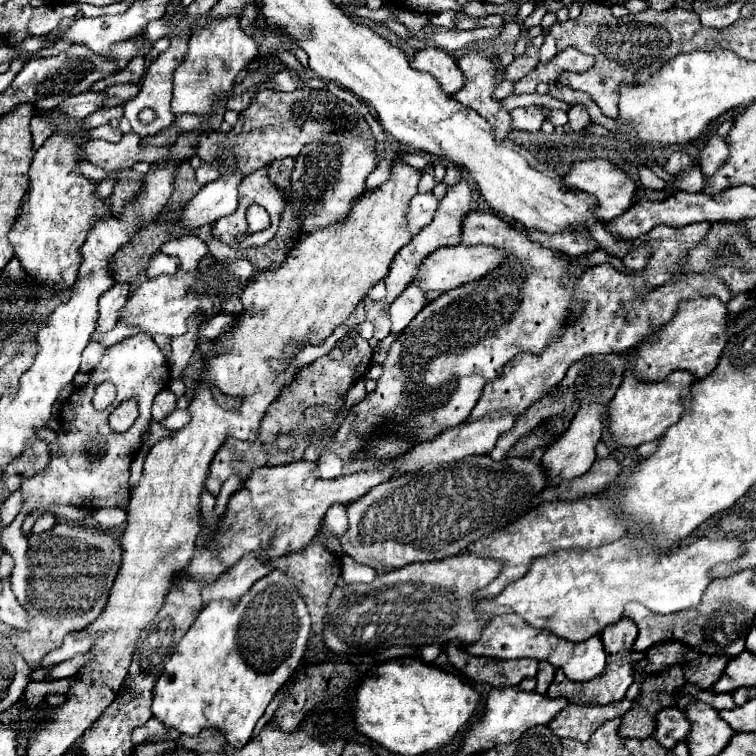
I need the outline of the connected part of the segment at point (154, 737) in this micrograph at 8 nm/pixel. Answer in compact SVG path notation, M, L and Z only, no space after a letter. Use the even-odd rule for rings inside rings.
M154 716L146 724L138 726L132 732L132 742L136 746L138 744L144 744L144 742L164 742L164 740L178 740L178 738L180 738L180 732L176 728L166 726L164 722L160 722Z

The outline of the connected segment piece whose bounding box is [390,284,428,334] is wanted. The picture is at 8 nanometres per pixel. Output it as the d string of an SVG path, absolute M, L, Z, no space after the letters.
M410 284L390 306L391 333L400 334L402 328L408 326L410 320L416 316L416 312L424 308L426 302L426 294L420 292L420 288L414 288L414 284Z

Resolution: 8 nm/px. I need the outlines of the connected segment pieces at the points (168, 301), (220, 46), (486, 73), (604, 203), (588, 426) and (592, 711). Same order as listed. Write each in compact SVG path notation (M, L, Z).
M224 260L214 262L210 266L198 266L192 272L178 270L172 276L156 276L138 286L138 290L128 298L124 308L120 310L120 318L126 320L128 326L140 326L148 336L166 334L180 336L186 334L188 320L198 314L200 322L212 320L222 312L222 304L238 298L242 294L242 282L248 282L254 274L254 266L248 260Z
M238 16L212 18L206 26L200 26L192 32L188 40L188 54L182 66L174 72L174 98L172 112L178 114L200 114L204 118L210 116L212 104L216 96L232 90L238 72L256 58L258 46L256 42L242 32L238 24Z
M468 48L464 56L458 58L458 66L460 70L466 74L466 86L452 94L452 98L456 98L460 104L476 110L480 116L484 116L492 128L496 128L496 136L508 136L508 132L512 130L512 116L508 110L502 108L500 100L494 98L494 90L498 88L498 82L500 82L500 74L498 74L498 68L494 64L494 60L490 58L490 54L484 50L484 48Z
M596 158L596 160L576 162L572 166L572 170L564 176L564 182L572 184L572 188L580 188L582 192L592 194L598 200L596 214L600 214L600 220L604 220L604 222L610 222L610 220L618 218L636 200L636 182L628 174L624 174L614 162L608 162L608 160Z
M582 404L570 424L570 428L564 432L564 436L560 436L542 456L542 464L548 468L548 476L552 480L550 486L556 486L560 484L562 480L568 480L568 478L576 478L584 472L590 470L590 466L594 464L596 460L596 444L600 442L600 436L602 436L602 418L604 418L604 412L606 412L606 406L602 404Z
M618 700L604 706L598 704L568 704L548 726L558 738L574 738L586 742L590 734L612 718L624 716L632 708L630 700Z

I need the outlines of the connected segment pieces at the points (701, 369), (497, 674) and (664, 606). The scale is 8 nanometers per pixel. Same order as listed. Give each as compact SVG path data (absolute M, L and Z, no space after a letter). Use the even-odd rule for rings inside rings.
M698 296L682 302L676 316L664 326L650 344L636 352L634 372L640 380L664 380L674 370L688 370L698 378L706 378L716 366L727 343L728 308L716 296Z
M450 642L446 646L450 662L476 682L488 682L490 686L506 684L516 686L522 678L532 678L538 672L538 660L534 658L514 658L514 660L496 660L484 656L472 656L464 650L460 642Z
M622 536L598 548L558 550L554 556L534 560L528 574L510 584L494 602L510 606L538 630L572 642L584 642L600 634L606 626L616 624L624 614L624 606L632 600L656 614L696 608L706 586L712 582L712 568L738 560L744 544L738 536L720 540L698 538L686 546L654 550L644 538Z

